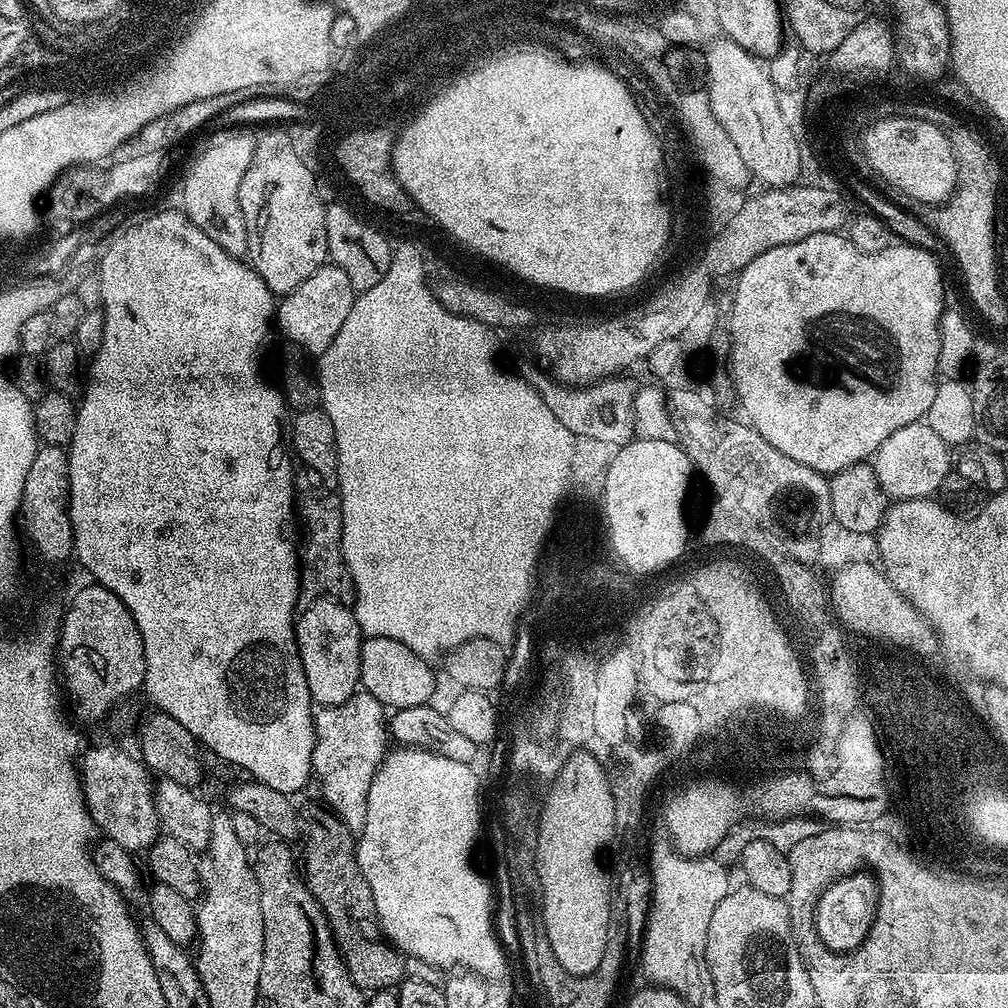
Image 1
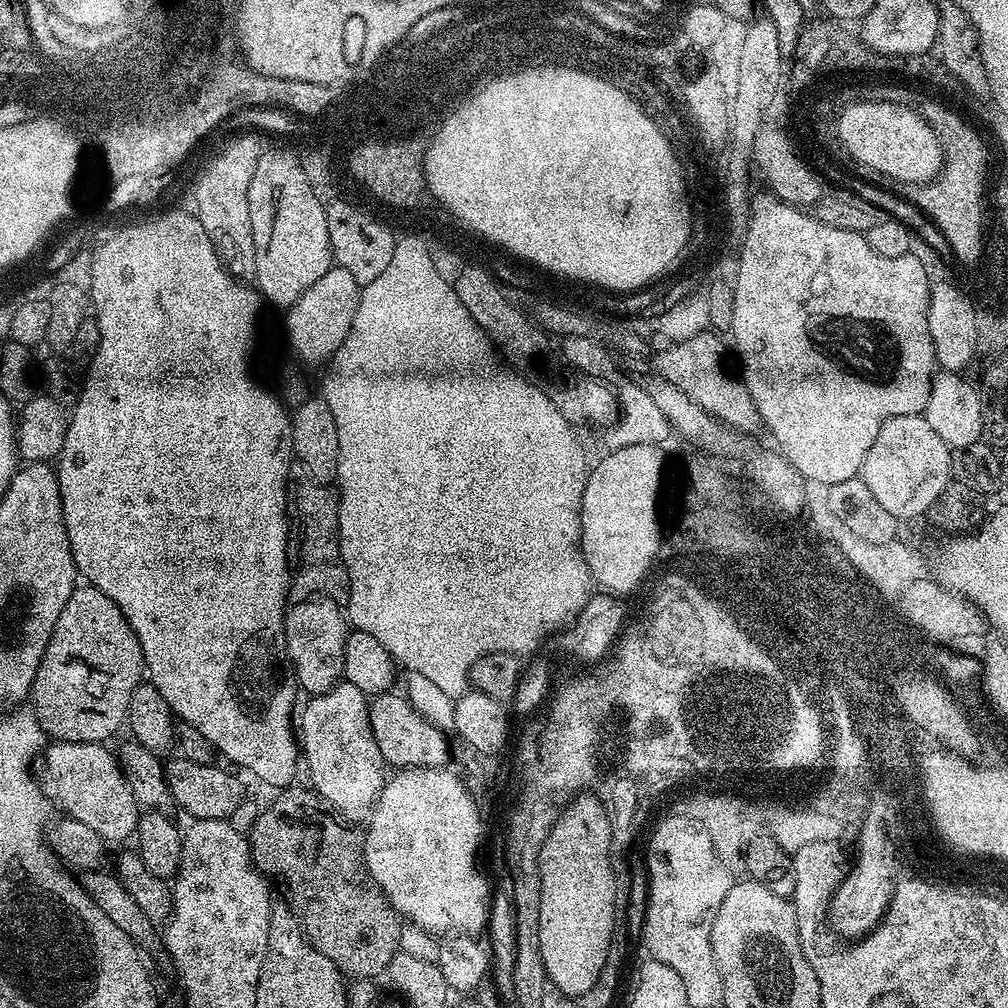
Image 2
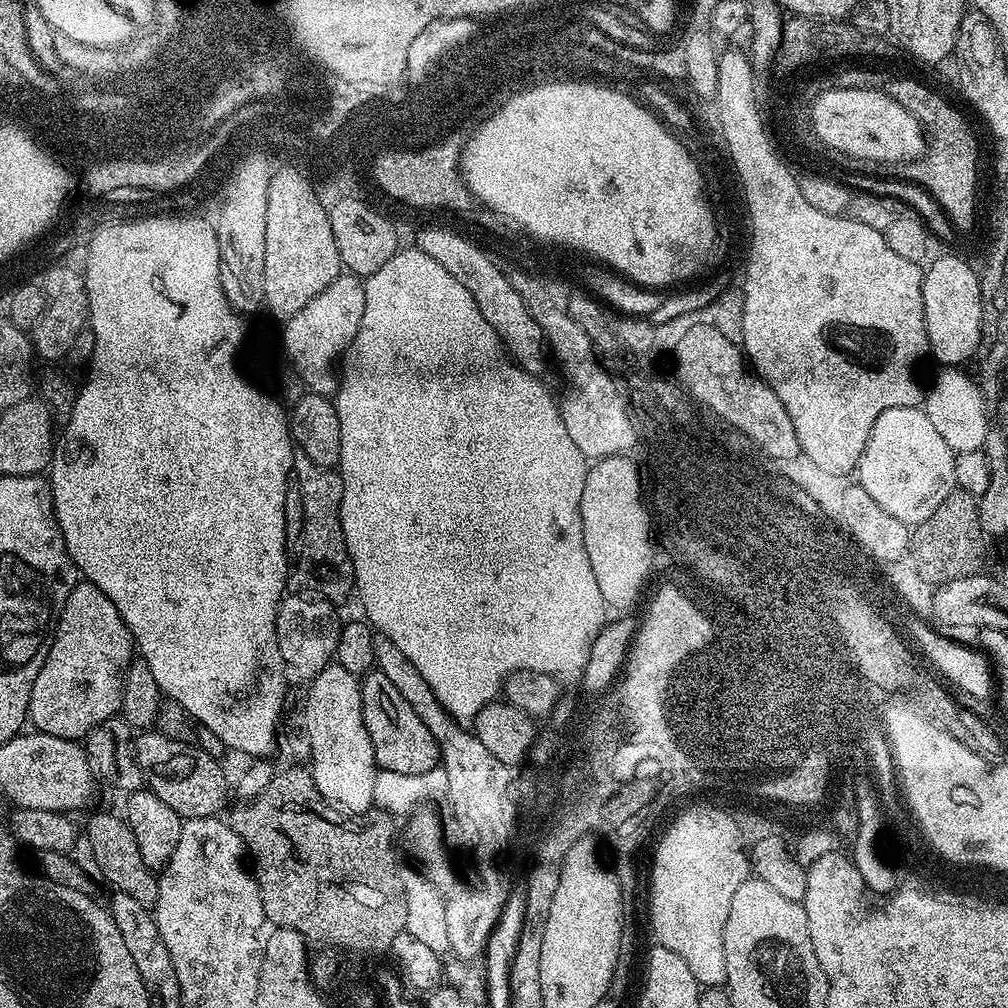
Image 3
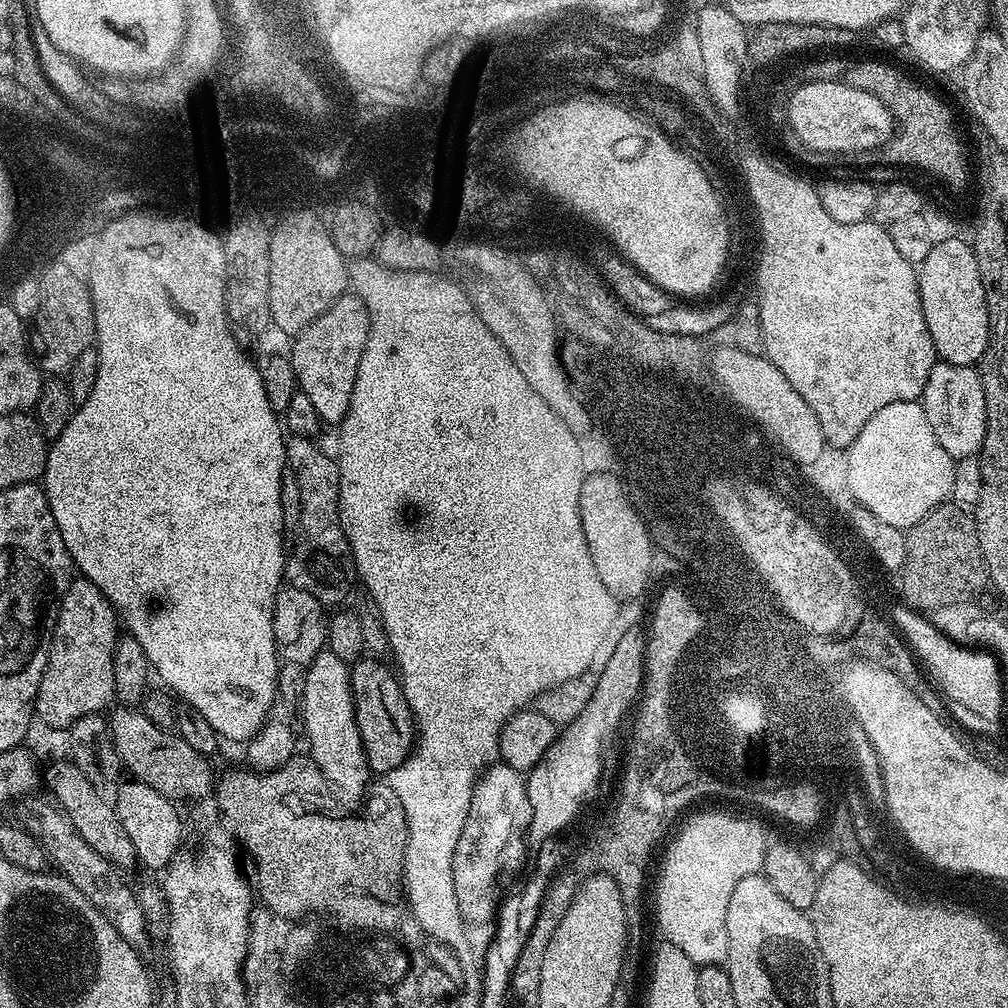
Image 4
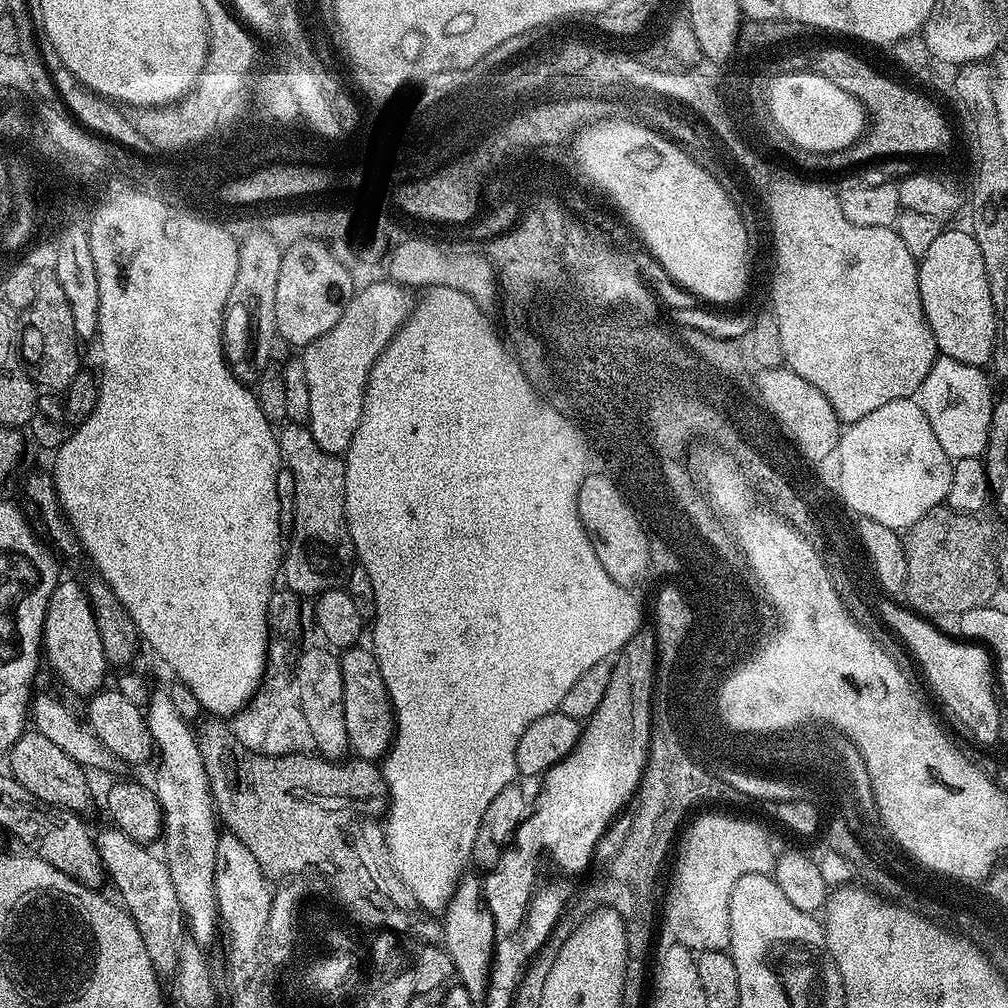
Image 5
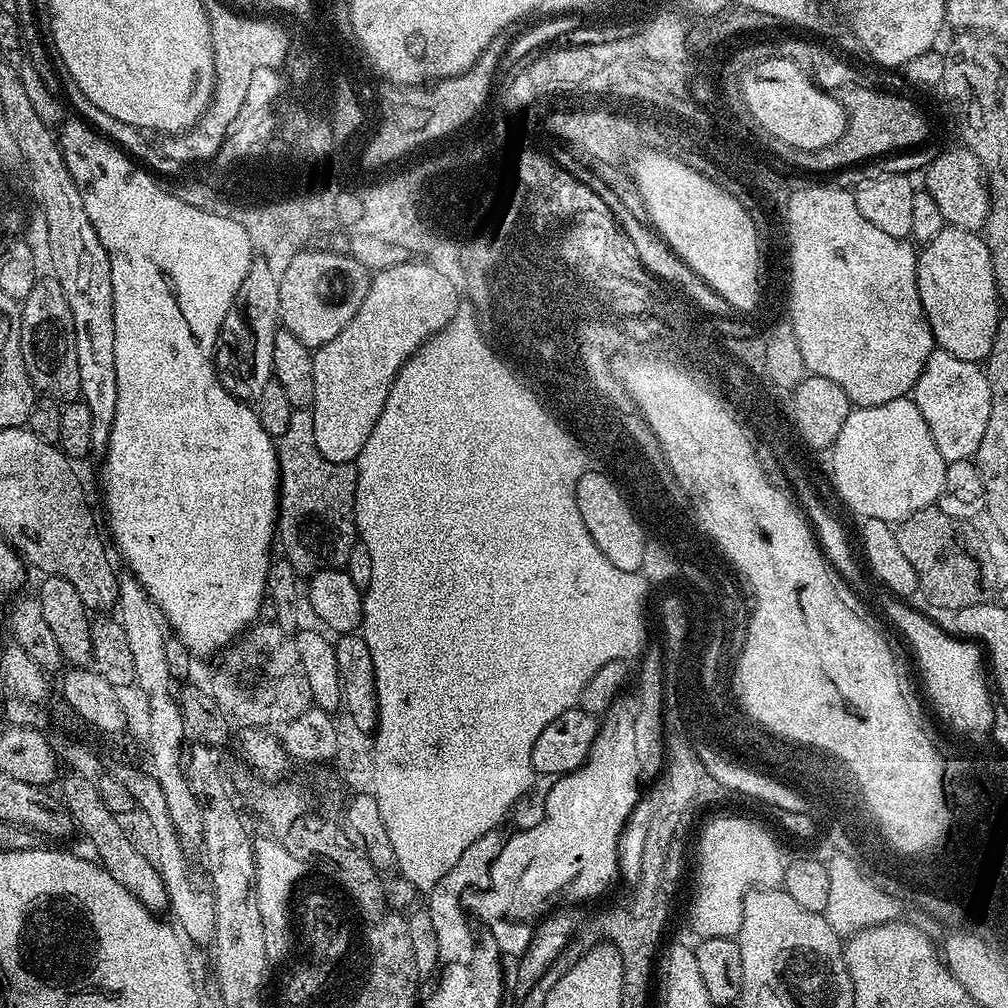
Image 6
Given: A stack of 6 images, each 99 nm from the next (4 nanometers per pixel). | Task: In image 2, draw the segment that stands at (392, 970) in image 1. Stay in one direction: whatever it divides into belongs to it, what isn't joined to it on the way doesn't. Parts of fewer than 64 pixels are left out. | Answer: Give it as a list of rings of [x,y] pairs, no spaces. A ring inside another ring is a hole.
[[[296,787],[277,791],[276,801],[259,813],[250,831],[252,861],[265,877],[280,875],[284,879],[287,899],[296,919],[308,924],[313,940],[340,967],[357,975],[379,977],[379,968],[396,944],[396,920],[389,912],[392,903],[372,883],[364,867],[364,848],[336,846],[336,826],[330,824],[333,813],[328,810],[318,813],[315,791]],[[306,815],[308,820],[317,818],[320,828],[324,828],[324,848],[312,848],[312,844],[304,848],[304,840],[296,840],[296,816]]]

